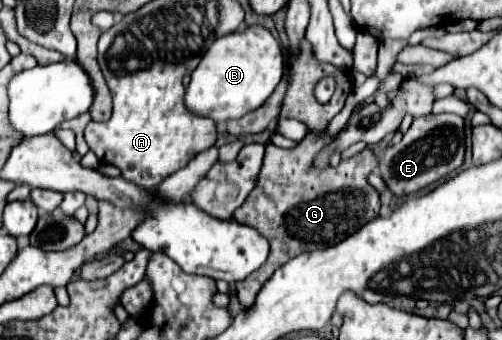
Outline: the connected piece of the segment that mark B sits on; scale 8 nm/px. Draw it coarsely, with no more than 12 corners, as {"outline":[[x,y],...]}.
{"outline":[[263,26],[217,38],[191,74],[189,110],[257,110],[283,76]]}

